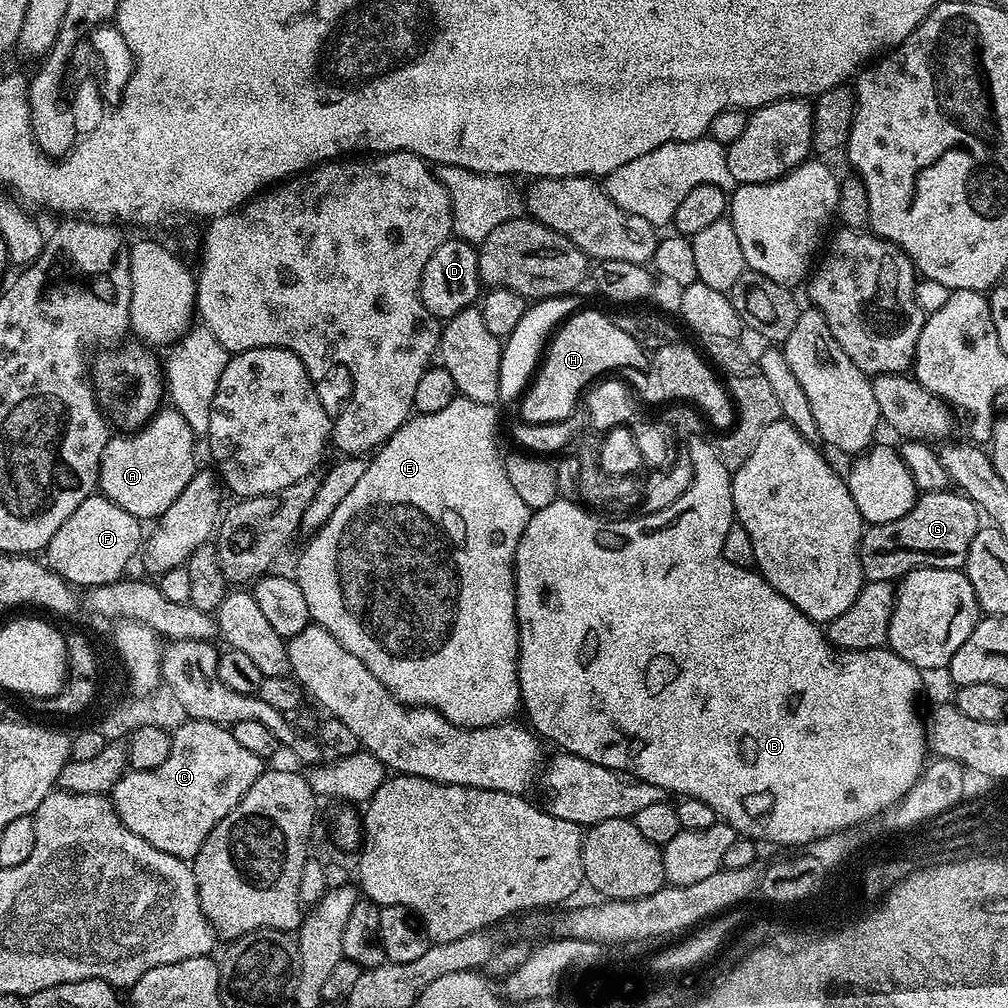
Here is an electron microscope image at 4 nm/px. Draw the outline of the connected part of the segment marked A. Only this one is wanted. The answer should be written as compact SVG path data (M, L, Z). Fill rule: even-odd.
M175 410L159 411L147 424L127 434L109 435L98 469L99 491L110 502L122 506L126 514L134 514L136 520L157 521L196 474L191 457L196 442L186 419Z

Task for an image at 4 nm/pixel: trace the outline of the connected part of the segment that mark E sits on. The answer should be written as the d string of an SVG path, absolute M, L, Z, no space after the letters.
M457 394L454 402L450 402L450 406L445 406L444 409L438 410L434 414L413 415L385 444L375 449L374 455L368 460L366 474L362 474L362 478L358 478L354 490L350 490L350 494L346 494L343 502L338 502L338 510L334 510L334 514L330 514L327 522L305 543L308 545L305 546L304 553L301 554L300 561L296 564L296 572L294 571L294 579L298 582L302 595L306 598L311 623L321 624L326 631L334 634L334 638L338 638L338 642L342 642L342 646L346 646L346 650L350 650L350 654L354 654L354 658L358 658L358 662L362 662L362 666L366 666L366 670L370 670L370 674L374 674L374 678L378 678L378 682L382 682L382 686L386 686L386 690L390 690L390 694L394 694L396 700L401 700L404 704L410 704L417 708L432 708L462 728L489 728L492 724L503 724L511 717L508 715L515 708L517 711L521 707L520 687L516 673L517 638L519 636L516 629L516 551L518 550L518 542L526 530L530 509L526 506L526 502L522 502L521 496L514 491L514 486L510 486L510 478L506 478L504 456L502 451L500 452L499 446L496 445L496 410L491 404L474 402L470 398Z

